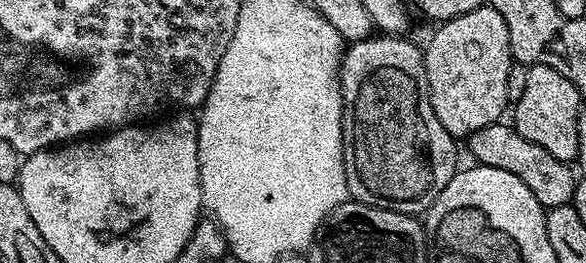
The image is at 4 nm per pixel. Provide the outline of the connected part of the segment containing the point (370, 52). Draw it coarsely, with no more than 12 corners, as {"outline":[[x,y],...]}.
{"outline":[[423,50],[339,64],[354,201],[422,215],[457,172]]}

